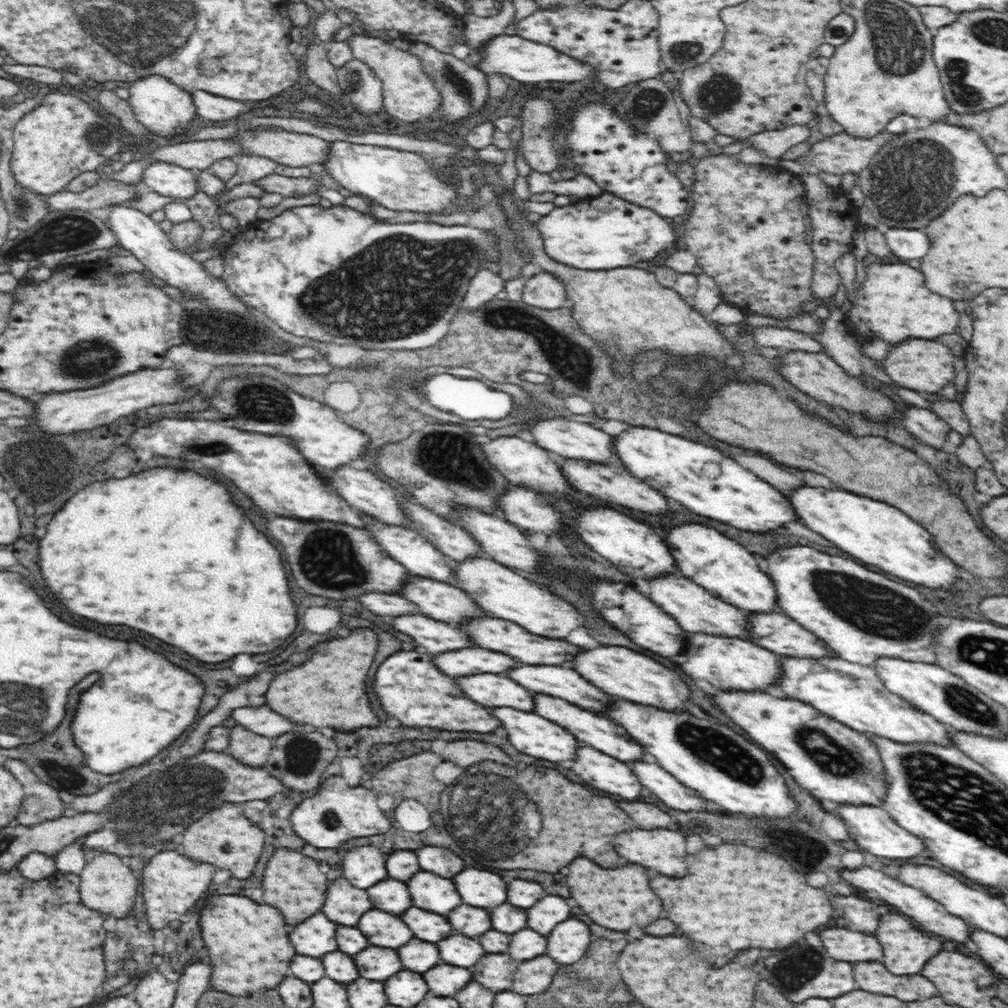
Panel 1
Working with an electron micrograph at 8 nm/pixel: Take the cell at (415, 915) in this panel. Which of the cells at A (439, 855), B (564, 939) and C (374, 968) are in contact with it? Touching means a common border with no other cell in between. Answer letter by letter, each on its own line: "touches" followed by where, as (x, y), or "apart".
A: apart
B: apart
C: apart

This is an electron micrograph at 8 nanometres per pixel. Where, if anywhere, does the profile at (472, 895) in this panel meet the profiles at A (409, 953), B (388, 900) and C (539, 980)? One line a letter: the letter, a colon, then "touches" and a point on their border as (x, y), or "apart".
A: apart
B: apart
C: apart

